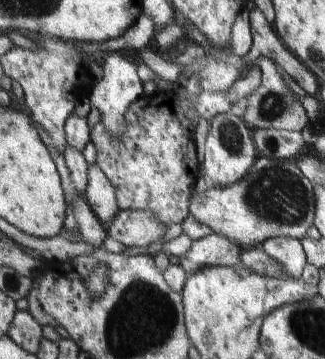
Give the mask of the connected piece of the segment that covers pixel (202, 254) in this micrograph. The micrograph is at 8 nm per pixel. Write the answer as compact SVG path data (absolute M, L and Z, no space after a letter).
M213 232L197 239L181 264L189 273L206 266L237 267L241 264L242 251L237 241Z

